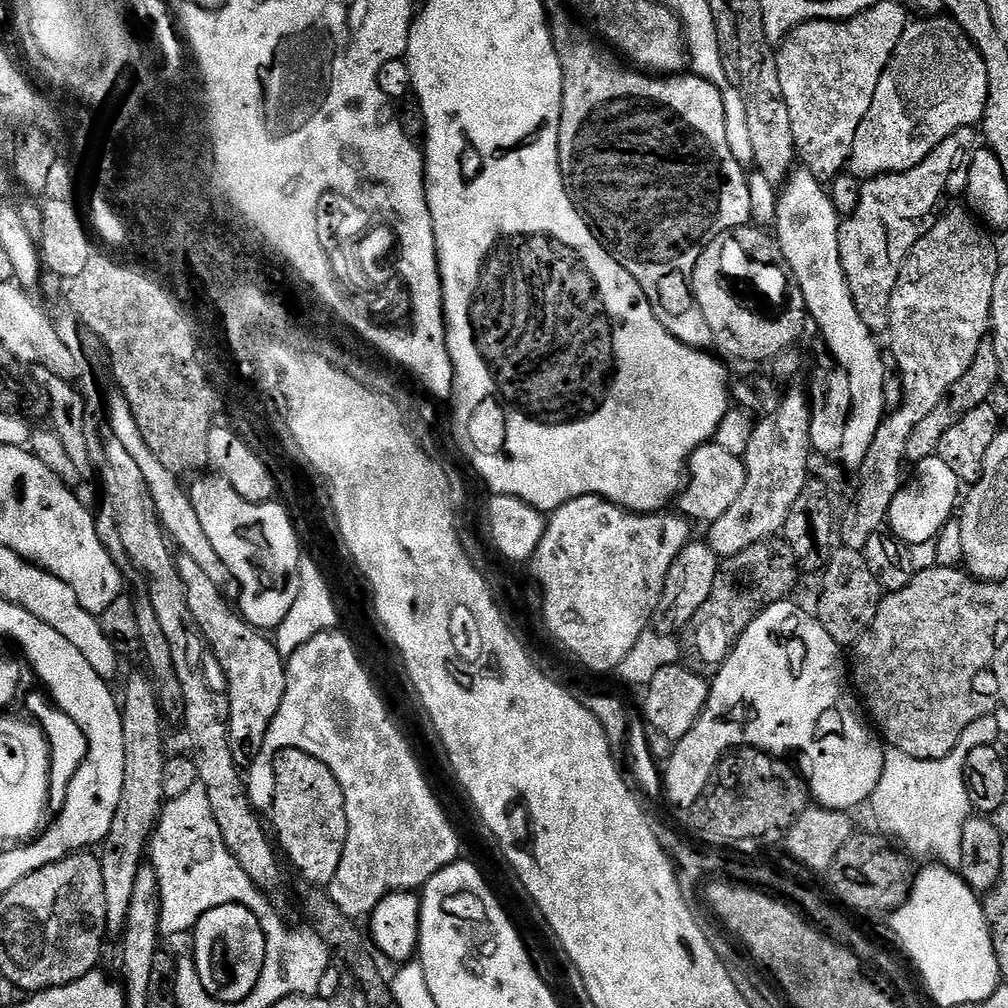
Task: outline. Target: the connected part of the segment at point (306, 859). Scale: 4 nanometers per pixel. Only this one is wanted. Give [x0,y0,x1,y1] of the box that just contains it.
[271,748,348,885]

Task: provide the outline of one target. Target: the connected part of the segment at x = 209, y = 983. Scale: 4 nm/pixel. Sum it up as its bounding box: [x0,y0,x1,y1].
[194,904,266,1005]

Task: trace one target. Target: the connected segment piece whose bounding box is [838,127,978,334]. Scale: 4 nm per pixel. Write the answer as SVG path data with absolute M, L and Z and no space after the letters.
M963 128L950 134L950 138L946 138L946 142L937 146L918 166L905 172L873 176L861 183L858 208L840 225L838 250L854 306L858 306L862 322L866 322L873 333L883 333L888 327L890 298L904 259L936 223L938 213L949 207L948 192L954 191L956 184L960 190L967 189L970 162L977 147L977 129Z

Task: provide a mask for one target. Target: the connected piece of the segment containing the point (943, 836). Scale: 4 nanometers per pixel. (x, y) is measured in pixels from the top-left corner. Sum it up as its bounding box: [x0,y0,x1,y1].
[870,715,1000,869]

